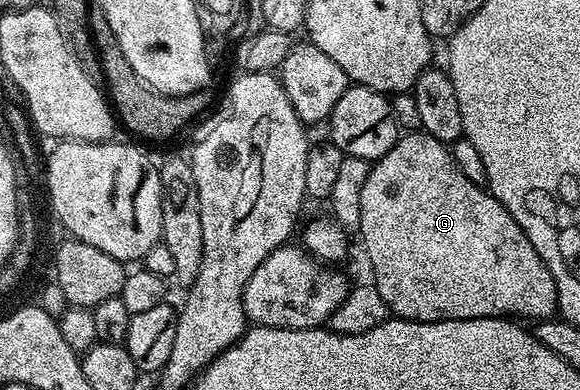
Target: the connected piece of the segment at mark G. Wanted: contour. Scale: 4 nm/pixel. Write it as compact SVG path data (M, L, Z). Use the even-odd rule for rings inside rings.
M400 136L397 144L393 144L393 148L389 148L389 152L385 152L385 156L381 156L373 164L361 188L361 224L357 234L358 237L363 237L368 264L375 266L373 284L392 315L408 318L411 322L440 322L446 318L501 318L504 316L514 316L519 320L524 320L523 318L542 320L556 317L559 308L559 293L557 284L551 280L551 273L545 260L535 257L533 244L527 242L527 238L519 229L517 220L509 216L509 212L503 209L503 205L496 202L495 197L483 186L471 185L471 181L464 178L461 171L455 169L455 163L449 160L449 150L446 145L440 144L435 138L426 136Z

